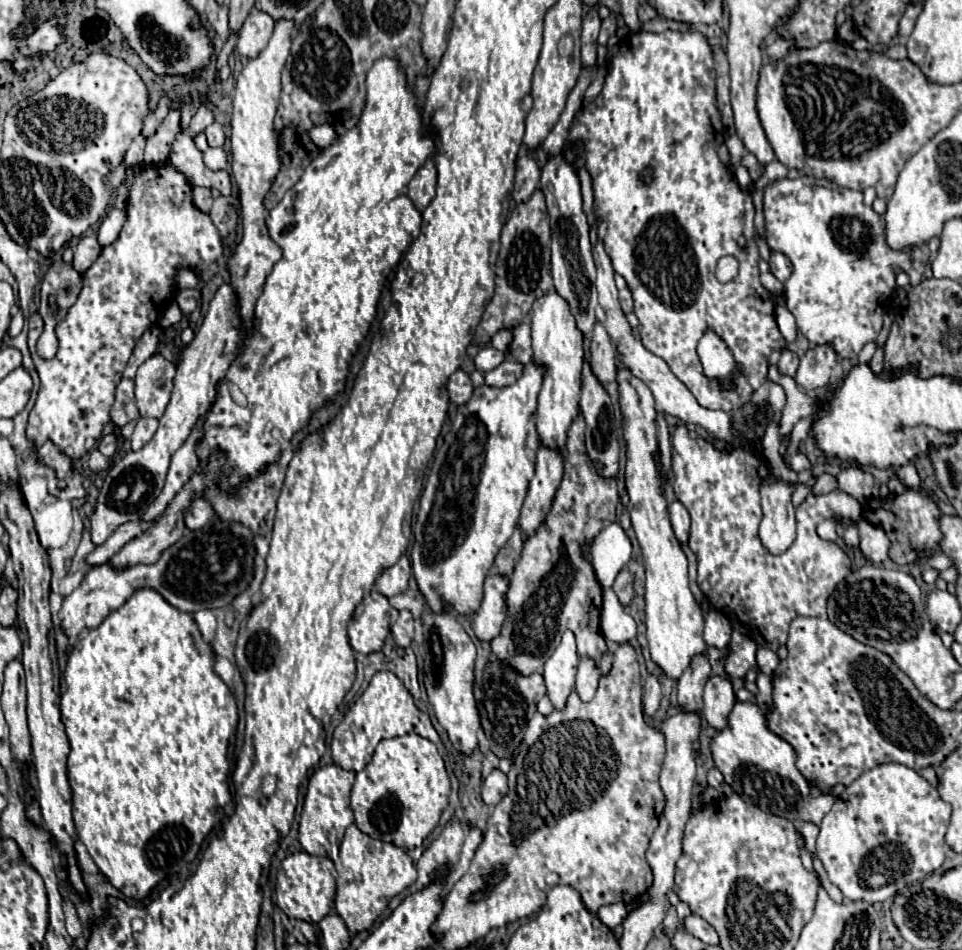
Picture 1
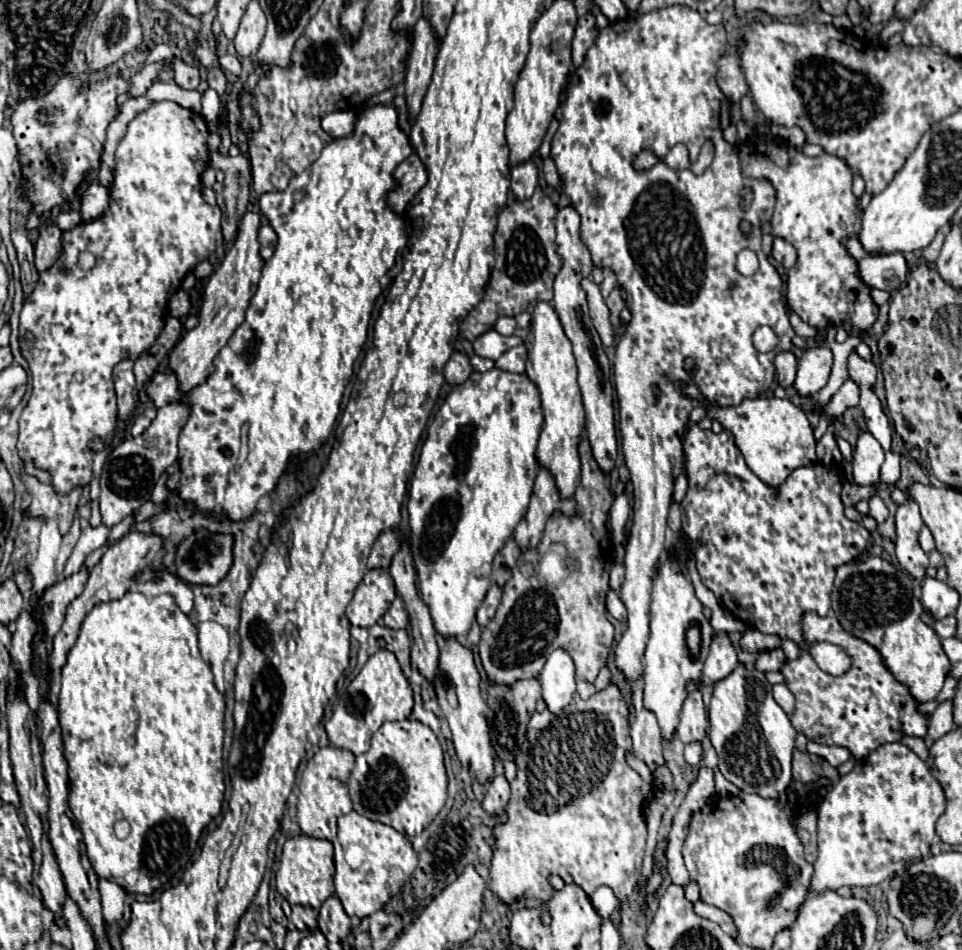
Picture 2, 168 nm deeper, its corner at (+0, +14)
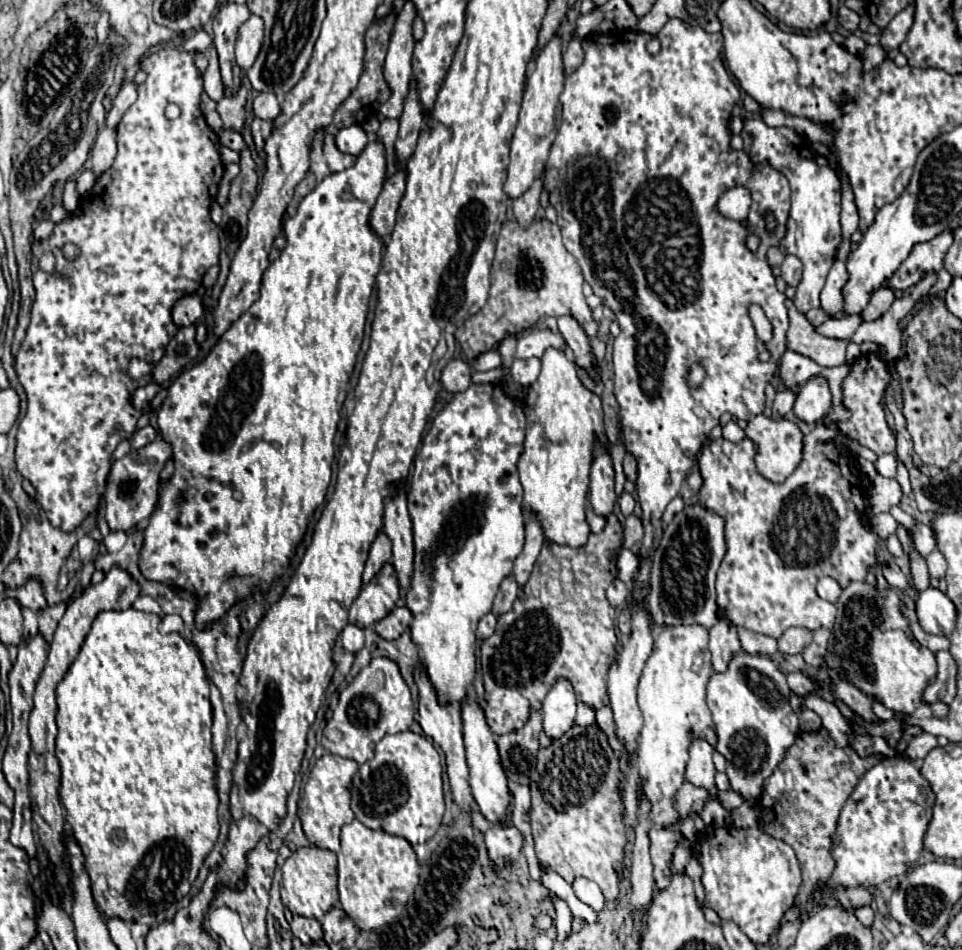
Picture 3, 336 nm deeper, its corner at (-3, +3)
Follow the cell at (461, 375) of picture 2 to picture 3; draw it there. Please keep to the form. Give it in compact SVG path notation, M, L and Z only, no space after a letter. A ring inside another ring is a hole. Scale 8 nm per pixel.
M452 359L444 369L442 369L442 387L450 393L466 391L470 387L470 367L462 359Z

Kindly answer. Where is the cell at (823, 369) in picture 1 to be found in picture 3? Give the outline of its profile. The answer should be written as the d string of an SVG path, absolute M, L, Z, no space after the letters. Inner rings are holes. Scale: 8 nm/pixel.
M818 377L810 379L804 387L800 387L794 403L794 415L804 423L818 423L828 415L830 407L832 395L828 383Z

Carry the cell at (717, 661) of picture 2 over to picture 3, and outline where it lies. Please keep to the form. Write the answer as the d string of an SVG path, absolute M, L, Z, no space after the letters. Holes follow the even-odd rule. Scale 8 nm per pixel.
M722 617L712 629L710 629L710 653L712 653L712 667L714 671L722 671L726 669L726 661L730 661L730 657L734 653L740 653L740 639L738 639L738 631L734 627L734 623L726 617Z

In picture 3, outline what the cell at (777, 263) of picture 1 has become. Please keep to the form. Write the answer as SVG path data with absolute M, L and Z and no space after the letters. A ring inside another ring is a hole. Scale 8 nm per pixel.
M786 255L784 263L782 263L782 279L786 281L786 285L796 287L802 279L802 261L794 255Z

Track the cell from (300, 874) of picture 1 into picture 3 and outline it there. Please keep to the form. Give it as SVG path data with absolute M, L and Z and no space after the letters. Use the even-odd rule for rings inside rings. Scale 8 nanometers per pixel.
M302 847L286 859L282 867L282 901L294 913L321 921L324 913L338 905L336 853L320 847Z

